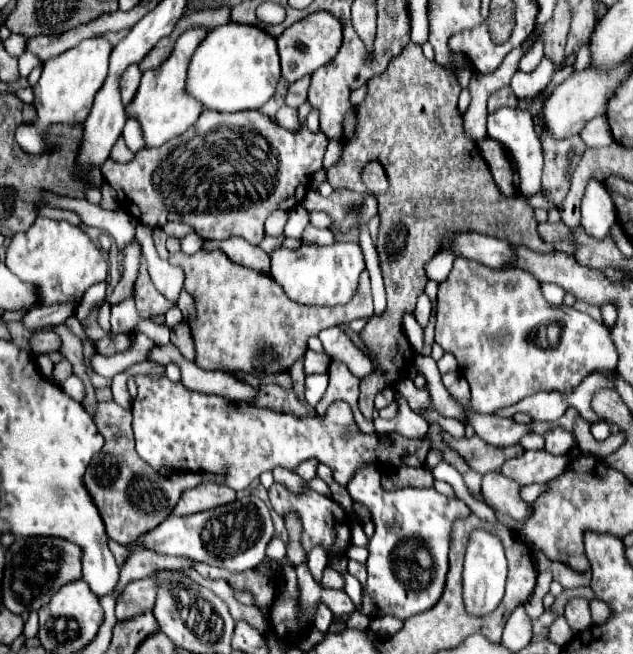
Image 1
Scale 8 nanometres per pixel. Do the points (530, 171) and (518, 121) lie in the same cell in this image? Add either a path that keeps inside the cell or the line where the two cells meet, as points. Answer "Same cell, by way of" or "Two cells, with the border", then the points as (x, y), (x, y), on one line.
Same cell, by way of (528, 164)

